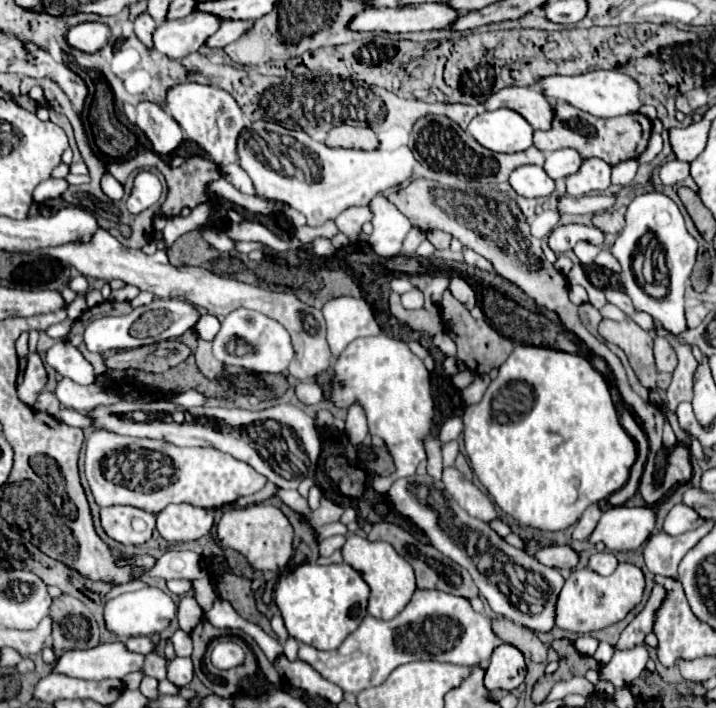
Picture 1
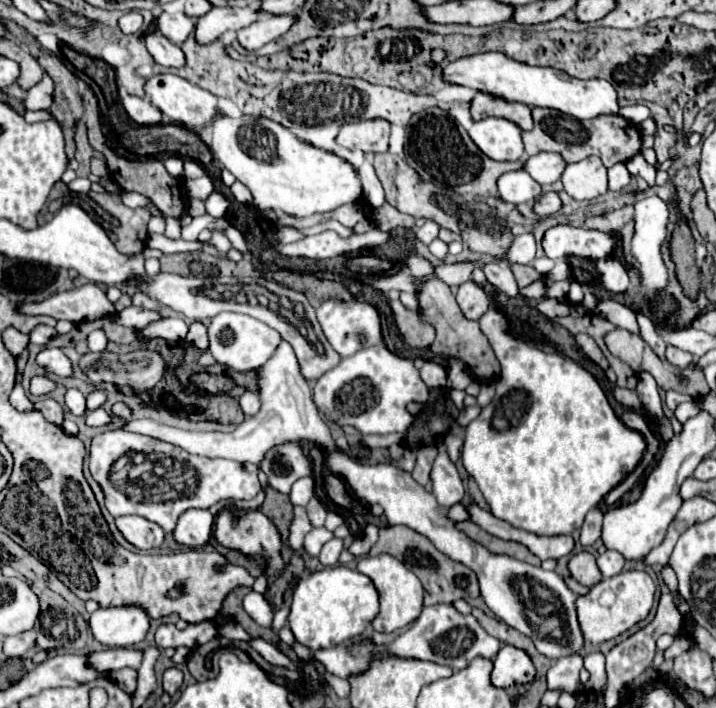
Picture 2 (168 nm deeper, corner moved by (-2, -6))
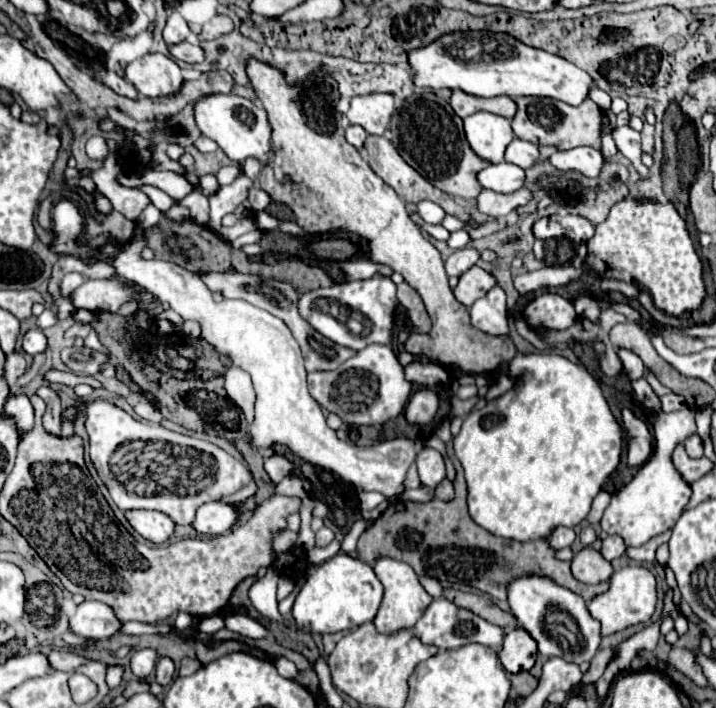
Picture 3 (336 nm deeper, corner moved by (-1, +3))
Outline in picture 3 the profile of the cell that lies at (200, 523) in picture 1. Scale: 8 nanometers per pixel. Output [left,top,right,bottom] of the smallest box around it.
[193,503,237,535]

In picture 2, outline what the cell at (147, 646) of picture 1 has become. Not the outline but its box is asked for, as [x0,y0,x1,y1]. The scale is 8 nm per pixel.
[86,648,142,672]

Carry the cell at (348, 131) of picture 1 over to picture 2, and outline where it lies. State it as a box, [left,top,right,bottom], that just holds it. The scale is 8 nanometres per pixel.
[336,120,390,152]

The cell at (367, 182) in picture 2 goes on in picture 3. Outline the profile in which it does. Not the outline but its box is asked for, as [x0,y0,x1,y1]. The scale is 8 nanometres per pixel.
[345,125,367,155]

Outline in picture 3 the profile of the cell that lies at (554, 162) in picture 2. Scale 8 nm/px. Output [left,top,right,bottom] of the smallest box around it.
[505,139,539,169]

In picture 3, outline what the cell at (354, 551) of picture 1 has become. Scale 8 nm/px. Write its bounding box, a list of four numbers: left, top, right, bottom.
[371,557,433,633]

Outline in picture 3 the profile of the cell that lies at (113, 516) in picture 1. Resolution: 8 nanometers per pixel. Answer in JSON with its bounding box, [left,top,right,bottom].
[125,511,175,543]

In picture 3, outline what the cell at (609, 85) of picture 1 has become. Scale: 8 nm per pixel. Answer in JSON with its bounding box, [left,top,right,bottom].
[409,31,595,105]

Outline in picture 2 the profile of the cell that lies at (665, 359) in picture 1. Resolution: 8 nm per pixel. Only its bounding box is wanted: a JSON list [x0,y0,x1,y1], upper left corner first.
[666,346,694,368]

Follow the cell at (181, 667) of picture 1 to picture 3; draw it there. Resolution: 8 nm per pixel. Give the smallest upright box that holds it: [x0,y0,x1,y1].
[155,657,175,687]

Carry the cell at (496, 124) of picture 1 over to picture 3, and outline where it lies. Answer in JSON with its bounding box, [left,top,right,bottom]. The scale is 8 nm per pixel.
[465,111,515,163]

